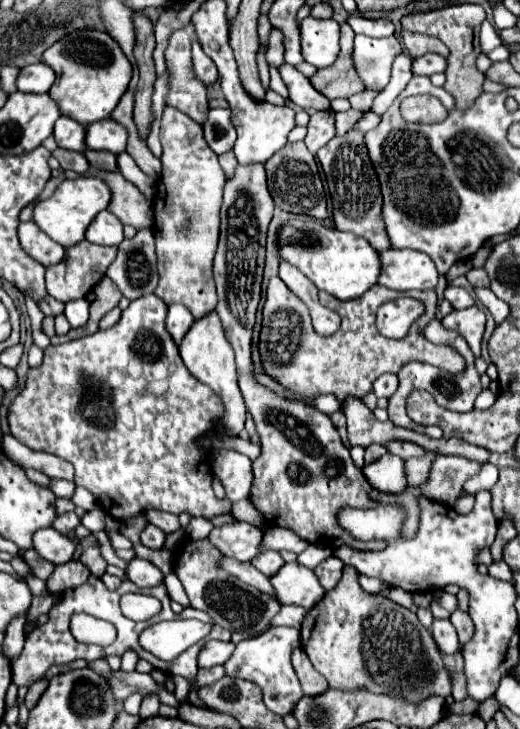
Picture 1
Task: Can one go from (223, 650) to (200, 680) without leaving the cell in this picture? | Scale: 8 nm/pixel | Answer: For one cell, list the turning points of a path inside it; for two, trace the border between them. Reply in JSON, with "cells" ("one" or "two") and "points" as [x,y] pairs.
{"cells":"two","points":[[198,667],[212,668],[218,665],[224,665]]}

